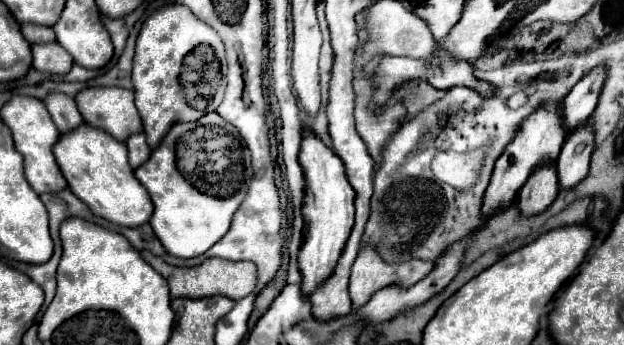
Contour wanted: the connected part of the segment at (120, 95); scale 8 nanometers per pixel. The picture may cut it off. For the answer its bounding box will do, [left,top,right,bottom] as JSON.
[75,86,143,142]

